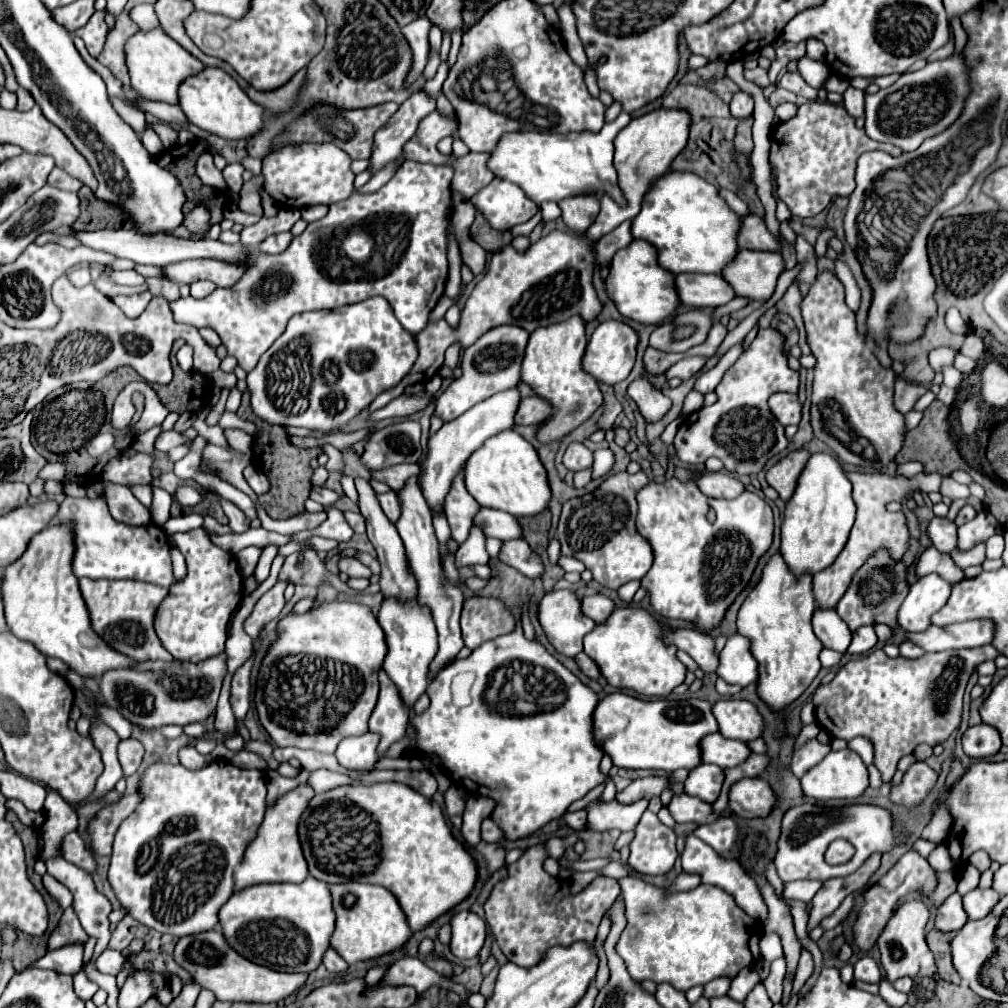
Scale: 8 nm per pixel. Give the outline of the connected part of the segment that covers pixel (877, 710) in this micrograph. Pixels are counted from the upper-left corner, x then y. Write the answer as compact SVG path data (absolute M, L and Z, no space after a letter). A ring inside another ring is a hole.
M992 645L976 649L960 649L960 651L924 653L920 659L904 659L904 657L890 659L882 649L874 649L862 659L852 659L846 665L842 665L830 683L820 685L816 689L814 693L816 721L832 737L840 737L846 741L858 735L868 737L870 743L874 745L874 765L882 773L882 781L892 781L896 763L902 755L912 753L918 743L928 743L932 747L942 743L960 725L962 697L968 679L982 661L996 659L996 655L1000 653Z

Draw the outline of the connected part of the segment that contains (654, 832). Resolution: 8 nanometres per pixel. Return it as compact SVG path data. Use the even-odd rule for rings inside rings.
M646 811L640 823L634 827L628 865L640 875L654 877L668 873L676 857L678 851L674 831L662 825L654 813Z

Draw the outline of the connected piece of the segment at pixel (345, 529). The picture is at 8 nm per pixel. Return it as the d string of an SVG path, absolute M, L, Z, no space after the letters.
M330 507L328 509L328 519L314 531L300 531L294 535L294 541L302 541L302 539L308 539L312 535L322 535L322 537L328 537L328 539L336 539L338 543L342 541L348 541L352 539L354 531L352 527L348 525L348 521L344 519L344 513L336 507Z

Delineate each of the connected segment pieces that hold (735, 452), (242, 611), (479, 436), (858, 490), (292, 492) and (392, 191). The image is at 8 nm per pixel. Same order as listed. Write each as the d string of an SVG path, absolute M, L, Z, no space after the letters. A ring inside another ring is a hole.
M760 329L750 347L740 355L740 359L724 373L722 381L716 387L718 401L712 407L702 407L682 421L682 429L678 429L674 437L676 457L690 467L704 465L706 459L718 457L724 463L724 469L736 475L758 475L768 459L778 455L788 447L788 439L784 435L784 427L776 421L776 417L768 409L768 397L776 391L798 391L798 373L792 371L786 363L786 355L782 353L784 337L774 329Z
M275 557L271 565L270 577L268 577L256 591L244 597L242 603L236 607L236 611L234 611L234 615L232 615L230 631L228 631L228 641L226 641L228 673L230 673L230 675L232 675L238 667L242 667L242 663L246 663L246 659L250 659L250 651L254 651L252 639L244 633L242 625L244 625L244 619L250 615L254 603L277 582L282 563L284 563L284 557Z
M518 389L502 391L502 393L498 393L490 399L474 405L470 411L462 413L458 419L452 419L450 423L444 423L434 435L430 435L428 449L426 449L426 455L424 455L420 485L422 485L424 499L426 499L432 513L442 513L444 511L444 499L446 499L446 495L452 487L452 481L458 475L462 463L466 463L466 459L478 447L482 447L482 443L486 439L490 439L492 435L496 435L504 429L512 429L514 413L518 409L518 403L520 403Z
M848 471L846 473L850 483L854 485L852 497L858 507L856 513L856 523L850 531L848 543L838 555L838 559L824 571L816 573L812 579L812 591L816 599L816 609L834 609L836 603L842 599L846 589L850 587L850 579L854 573L866 563L870 555L874 555L880 549L886 549L892 559L900 559L904 551L908 549L908 527L906 527L906 517L903 512L886 511L886 505L890 501L902 501L906 495L912 495L914 491L940 491L942 475L938 473L918 473L914 477L902 477L902 475L888 475L888 473L860 473L860 471Z
M244 391L242 393L242 403L236 411L236 415L240 419L246 419L246 421L252 421L256 427L258 427L258 433L254 435L254 441L252 441L252 463L256 463L256 467L268 477L270 481L270 491L260 495L258 501L260 505L266 509L266 513L272 517L272 519L288 519L300 511L304 511L304 501L310 497L310 475L314 473L314 469L310 467L310 459L320 455L322 449L320 447L312 447L312 449L300 449L300 447L294 447L290 445L290 439L288 439L288 433L284 427L276 427L276 425L268 425L266 421L258 419L254 413L252 413L252 407L250 407L250 393Z
M406 161L400 171L376 193L360 193L360 191L354 191L348 199L344 199L342 203L332 203L328 209L328 215L314 221L314 223L308 223L306 231L298 237L292 239L290 247L280 253L280 255L260 255L256 265L250 267L242 279L232 287L232 289L216 289L214 293L210 293L208 297L204 299L198 299L198 309L174 309L174 319L178 323L188 323L192 327L212 327L220 339L222 339L222 345L228 349L228 355L236 357L238 359L238 365L248 373L254 369L254 365L258 363L258 359L272 347L272 343L284 333L286 325L288 325L288 319L296 313L302 313L302 311L334 311L338 307L344 307L344 303L358 303L358 301L364 301L364 299L370 299L370 297L384 297L396 319L402 323L402 327L410 333L418 333L426 327L428 323L428 315L430 311L434 309L434 305L438 303L438 299L444 295L444 283L446 283L446 277L448 277L448 227L450 227L450 217L452 217L452 191L450 191L450 181L452 181L452 169L450 167L436 167L436 165L430 165L430 163L418 163L418 161Z

